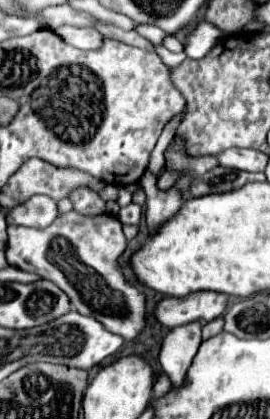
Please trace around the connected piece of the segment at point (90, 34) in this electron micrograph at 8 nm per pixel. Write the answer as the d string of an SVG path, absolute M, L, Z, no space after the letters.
M63 25L55 31L63 41L67 41L69 45L73 47L79 47L79 49L87 49L87 51L93 51L93 49L101 49L103 47L103 35L93 29L93 27L73 27L73 25Z

